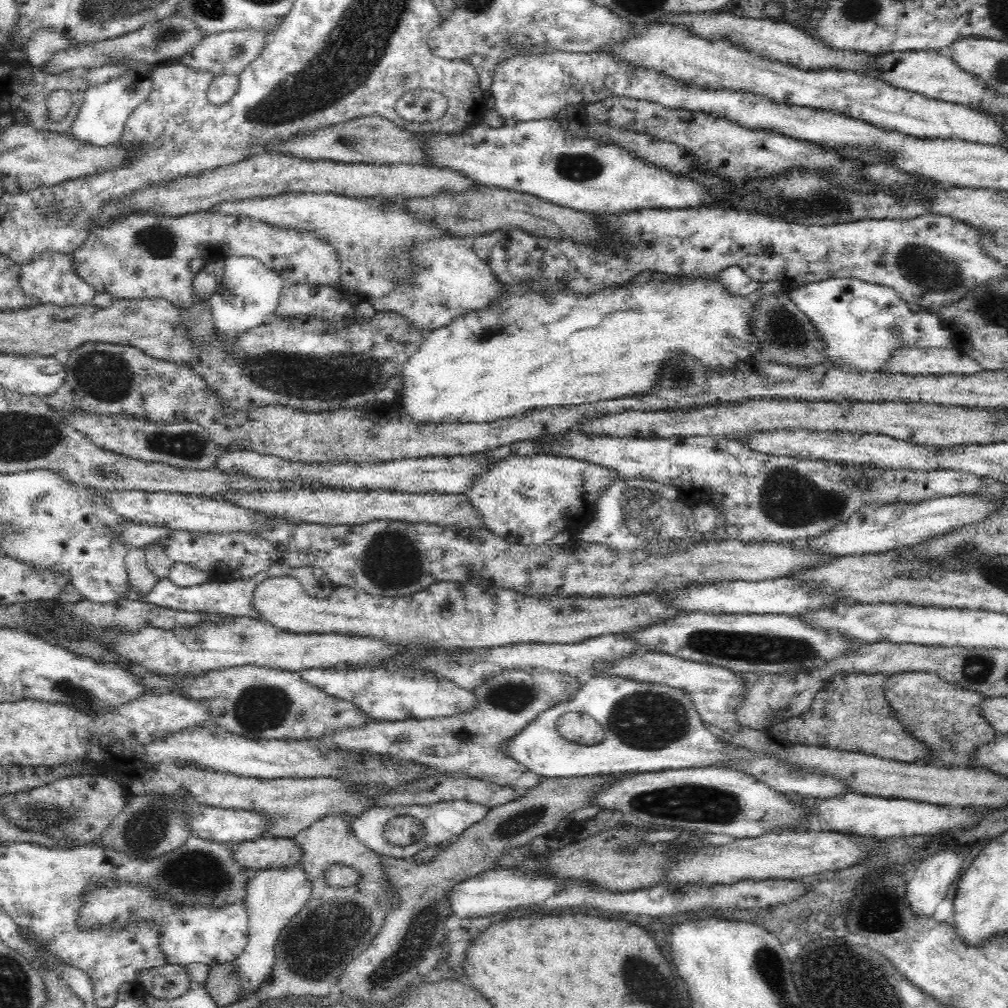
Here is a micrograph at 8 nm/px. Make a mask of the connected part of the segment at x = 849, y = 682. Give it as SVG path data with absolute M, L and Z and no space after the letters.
M834 673L824 682L824 688L817 692L812 706L808 712L802 713L789 719L780 725L775 725L768 731L773 735L787 738L797 745L808 745L826 749L838 749L848 752L871 754L883 759L893 761L921 764L921 760L927 755L928 749L918 742L898 722L893 714L890 703L886 699L886 687L889 674L866 674L866 673Z

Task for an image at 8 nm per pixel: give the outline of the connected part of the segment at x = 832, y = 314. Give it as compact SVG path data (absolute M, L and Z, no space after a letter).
M824 279L790 291L791 299L826 337L826 355L836 367L852 366L861 371L879 372L898 345L947 347L953 334L942 319L921 306L906 304L887 286L860 279Z

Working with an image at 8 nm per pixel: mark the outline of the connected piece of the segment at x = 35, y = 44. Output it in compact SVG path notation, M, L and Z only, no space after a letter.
M39 31L36 35L32 35L32 40L24 46L24 51L27 61L38 67L60 49L74 43L78 43L77 40L58 35L54 31Z

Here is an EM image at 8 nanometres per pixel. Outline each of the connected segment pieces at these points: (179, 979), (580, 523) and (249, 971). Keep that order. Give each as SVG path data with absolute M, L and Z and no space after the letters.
M166 963L161 967L142 969L135 982L150 995L171 999L184 994L190 988L187 970L182 965Z
M536 454L536 456L510 456L500 462L490 464L490 470L484 472L476 482L472 484L472 490L468 490L464 496L478 510L484 519L485 528L496 533L499 537L506 538L509 543L522 546L538 546L554 538L560 532L568 532L577 539L579 531L588 526L593 512L599 502L600 490L608 488L610 484L618 480L626 479L620 476L616 469L604 467L604 465L580 460L572 457L558 455Z
M303 868L264 870L256 872L248 884L246 913L249 920L249 938L246 950L234 960L237 974L242 984L242 994L238 998L253 993L270 976L275 959L274 947L280 931L288 921L308 903L311 884Z

